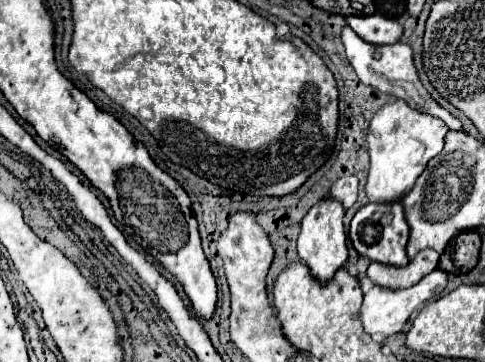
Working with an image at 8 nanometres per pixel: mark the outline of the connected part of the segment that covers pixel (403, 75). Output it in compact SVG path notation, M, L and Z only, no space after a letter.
M345 26L343 30L343 44L345 44L345 50L347 50L347 60L349 64L353 66L353 70L357 72L359 80L363 84L369 84L373 86L375 90L381 90L381 92L387 92L391 96L397 96L401 100L405 100L411 108L415 110L421 110L421 112L427 112L431 116L437 116L437 118L443 118L445 124L449 126L449 130L463 130L463 124L459 118L455 118L451 112L447 112L445 108L441 108L431 96L429 92L425 90L425 86L421 84L419 76L417 76L417 70L415 70L415 64L413 64L413 50L409 44L403 44L403 42L397 42L393 46L375 46L375 44L369 44L365 40L361 40L351 28Z

